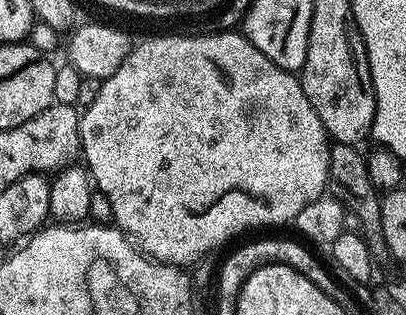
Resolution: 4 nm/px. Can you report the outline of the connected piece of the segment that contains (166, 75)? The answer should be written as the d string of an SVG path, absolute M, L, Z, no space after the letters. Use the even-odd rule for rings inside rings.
M218 32L203 34L157 34L146 37L145 42L139 47L132 47L129 54L123 60L123 64L119 64L119 68L115 68L115 72L109 78L102 81L99 88L99 96L95 96L95 100L91 100L91 104L84 107L80 111L79 132L81 133L81 154L83 155L84 165L87 167L89 177L96 189L103 196L107 196L107 200L111 200L111 212L113 213L113 222L122 234L128 236L139 247L142 254L158 261L167 262L170 266L178 268L188 267L188 262L193 262L196 258L204 256L208 250L213 250L216 246L221 246L224 242L232 243L236 234L241 234L244 230L249 230L252 226L281 226L284 222L292 223L299 216L299 212L303 212L303 208L307 208L307 204L311 204L315 199L322 197L326 193L327 183L329 180L329 148L331 139L326 134L323 124L319 120L319 116L315 112L315 108L311 108L311 100L307 100L307 92L303 92L301 87L301 79L296 73L281 70L271 60L267 60L267 56L263 56L263 52L259 52L259 48L255 48L255 44L251 44L244 33L241 32Z

